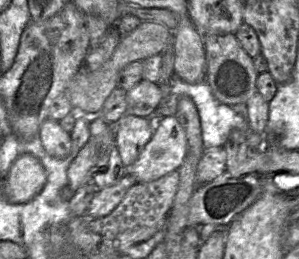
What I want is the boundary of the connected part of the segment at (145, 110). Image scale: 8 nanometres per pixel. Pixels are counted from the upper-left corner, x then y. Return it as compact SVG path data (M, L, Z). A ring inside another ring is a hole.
M142 80L132 89L127 91L128 114L150 118L163 103L163 91L158 83Z

